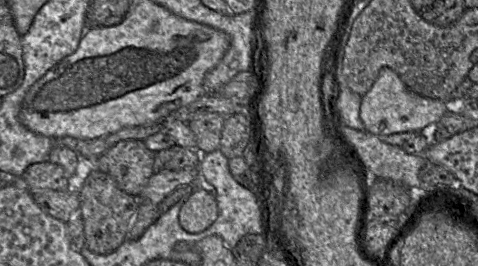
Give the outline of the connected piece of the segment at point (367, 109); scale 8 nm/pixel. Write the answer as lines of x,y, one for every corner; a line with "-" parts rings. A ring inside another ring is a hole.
383,67
372,88
362,96
360,118
366,131
376,136
420,132
431,124
439,122
447,111
447,102
412,92
395,71

